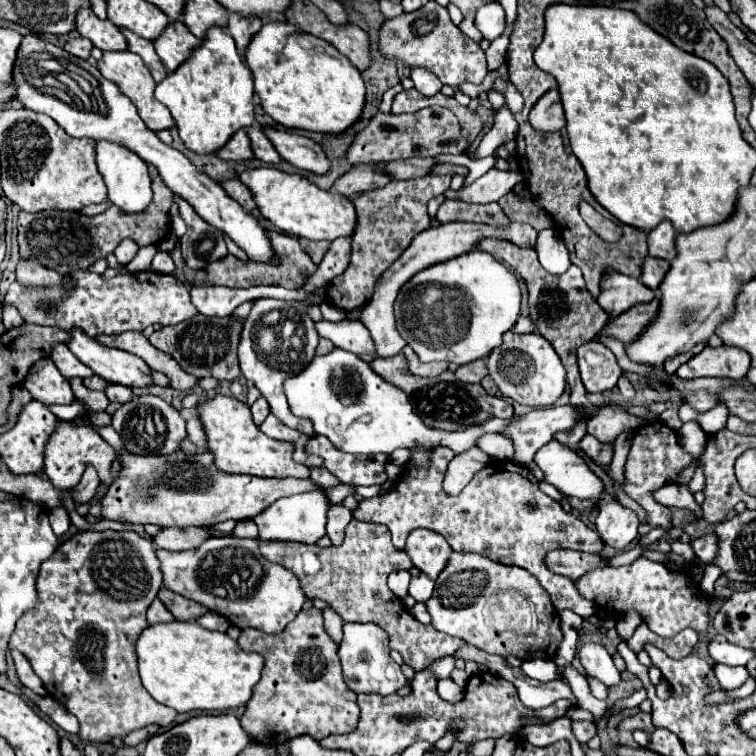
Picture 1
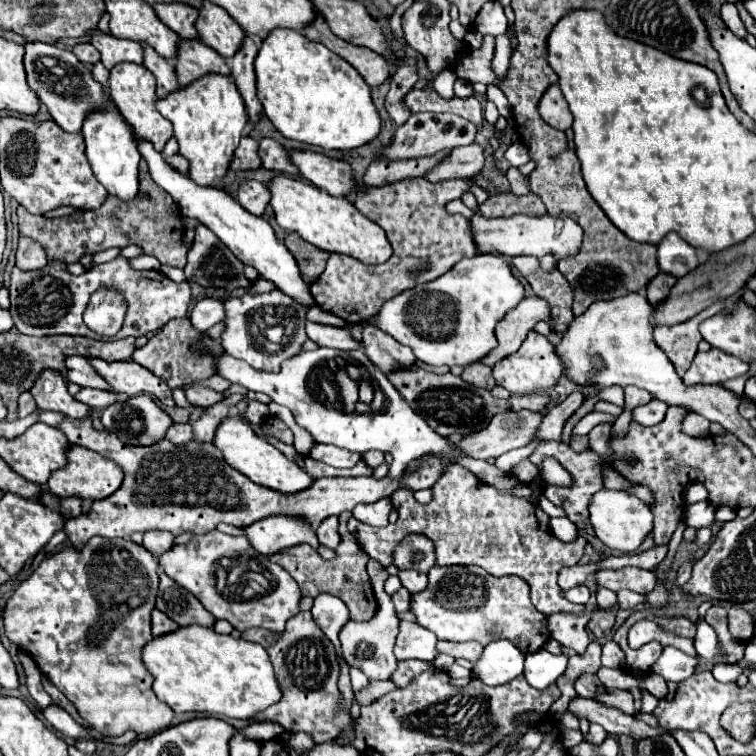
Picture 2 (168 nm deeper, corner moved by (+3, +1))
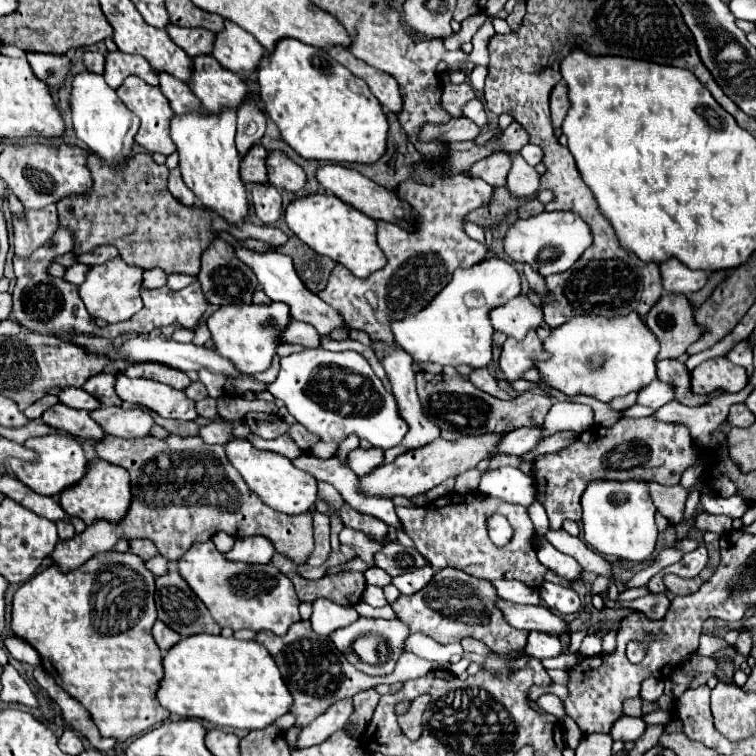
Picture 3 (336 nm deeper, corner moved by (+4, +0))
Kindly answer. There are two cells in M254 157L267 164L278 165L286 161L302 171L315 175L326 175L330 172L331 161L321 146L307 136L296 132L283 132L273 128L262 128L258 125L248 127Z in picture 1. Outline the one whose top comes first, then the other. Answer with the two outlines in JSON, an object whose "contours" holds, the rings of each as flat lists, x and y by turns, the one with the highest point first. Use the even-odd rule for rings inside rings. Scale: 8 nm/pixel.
{"contours":[[[255,124,248,127,247,135,250,136,251,139,254,157,263,160,263,162,267,164,278,165,282,162,281,155,279,155,279,152,274,148,273,143,267,138,267,135,260,126]],[[262,129,281,155,282,161,315,175,326,175,330,172,332,165,328,154,311,138,291,131]]]}

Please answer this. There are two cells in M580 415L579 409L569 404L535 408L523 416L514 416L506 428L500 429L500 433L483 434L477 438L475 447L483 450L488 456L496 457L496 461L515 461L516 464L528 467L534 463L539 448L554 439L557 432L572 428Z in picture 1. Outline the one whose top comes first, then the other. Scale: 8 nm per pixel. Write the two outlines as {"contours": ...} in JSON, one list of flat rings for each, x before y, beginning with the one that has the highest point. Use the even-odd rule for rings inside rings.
{"contours":[[[569,404,535,408,523,416,514,416,500,434,513,442,515,463,528,467,539,448,554,439,557,432,572,428,580,415,579,409]],[[485,433,476,440,476,448,496,457,496,461,514,461,513,442,500,433]]]}

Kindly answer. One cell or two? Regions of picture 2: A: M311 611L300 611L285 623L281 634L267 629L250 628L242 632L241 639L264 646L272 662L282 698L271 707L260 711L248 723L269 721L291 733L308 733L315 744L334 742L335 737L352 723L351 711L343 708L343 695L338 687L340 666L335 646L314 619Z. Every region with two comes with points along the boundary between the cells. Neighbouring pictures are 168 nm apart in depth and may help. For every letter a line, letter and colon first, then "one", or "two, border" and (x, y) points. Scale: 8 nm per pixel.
A: one

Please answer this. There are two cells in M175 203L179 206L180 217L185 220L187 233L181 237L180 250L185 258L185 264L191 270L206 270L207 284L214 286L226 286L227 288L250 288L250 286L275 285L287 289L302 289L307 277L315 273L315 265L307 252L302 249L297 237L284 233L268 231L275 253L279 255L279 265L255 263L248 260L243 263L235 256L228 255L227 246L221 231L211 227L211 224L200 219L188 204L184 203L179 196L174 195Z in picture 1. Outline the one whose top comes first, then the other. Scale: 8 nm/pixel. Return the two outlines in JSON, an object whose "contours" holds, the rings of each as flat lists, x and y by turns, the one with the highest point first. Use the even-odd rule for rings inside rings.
{"contours":[[[174,195,174,200,179,206,180,217,187,226,187,233,179,240,185,264,194,271,206,270,210,264,227,257,224,233,200,219,179,196]],[[268,231,268,236,270,236,275,253,279,255,279,265,255,263,251,260,243,263,242,260,235,256,228,255,223,260,218,260,210,264,210,267,207,267,207,284,226,286,227,288,250,288,250,286,275,285,287,289,302,289,307,277,315,273,317,265,311,261,307,252,302,249,297,237,291,237,291,235,284,233,279,234,275,231]]]}

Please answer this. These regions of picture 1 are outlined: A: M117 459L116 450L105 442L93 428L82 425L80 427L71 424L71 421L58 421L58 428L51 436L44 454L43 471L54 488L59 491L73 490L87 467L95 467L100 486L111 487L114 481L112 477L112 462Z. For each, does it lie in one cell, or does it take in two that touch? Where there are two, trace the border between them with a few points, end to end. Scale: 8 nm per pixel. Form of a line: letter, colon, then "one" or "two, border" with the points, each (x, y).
A: one

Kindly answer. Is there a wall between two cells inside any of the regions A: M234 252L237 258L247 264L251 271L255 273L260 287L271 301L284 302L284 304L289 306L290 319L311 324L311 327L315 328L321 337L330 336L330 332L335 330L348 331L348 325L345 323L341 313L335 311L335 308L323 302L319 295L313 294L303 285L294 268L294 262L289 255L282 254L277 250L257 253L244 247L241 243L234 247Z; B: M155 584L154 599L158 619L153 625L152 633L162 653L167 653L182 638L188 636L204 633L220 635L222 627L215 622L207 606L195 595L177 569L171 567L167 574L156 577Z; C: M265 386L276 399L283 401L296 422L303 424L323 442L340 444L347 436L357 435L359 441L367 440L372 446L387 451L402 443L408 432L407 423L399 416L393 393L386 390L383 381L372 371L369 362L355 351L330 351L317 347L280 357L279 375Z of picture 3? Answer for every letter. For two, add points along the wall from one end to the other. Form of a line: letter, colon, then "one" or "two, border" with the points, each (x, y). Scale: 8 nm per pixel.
A: one
B: two, border (158, 618), (170, 627), (182, 637)
C: one

